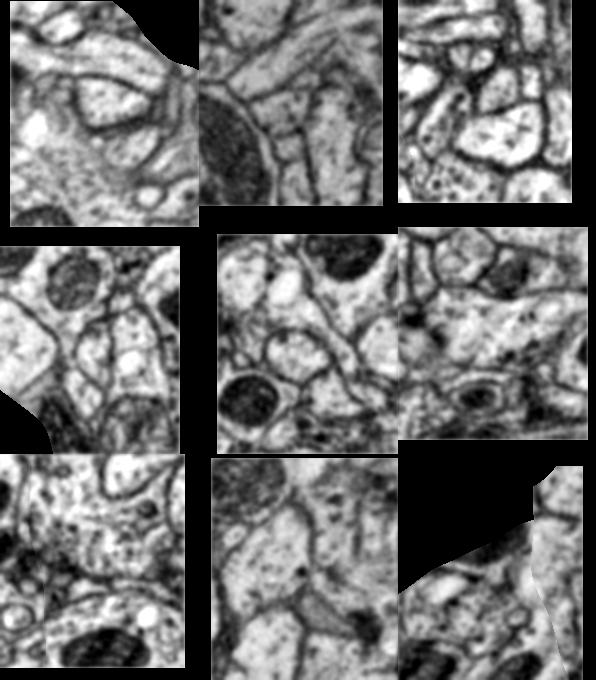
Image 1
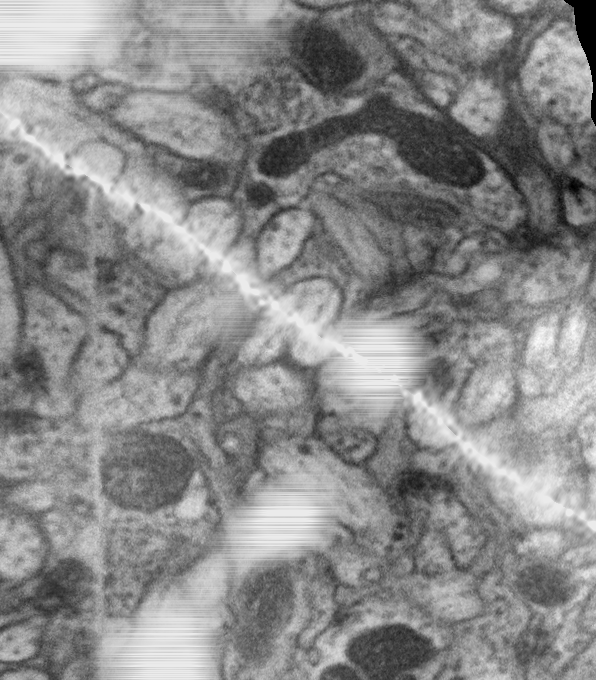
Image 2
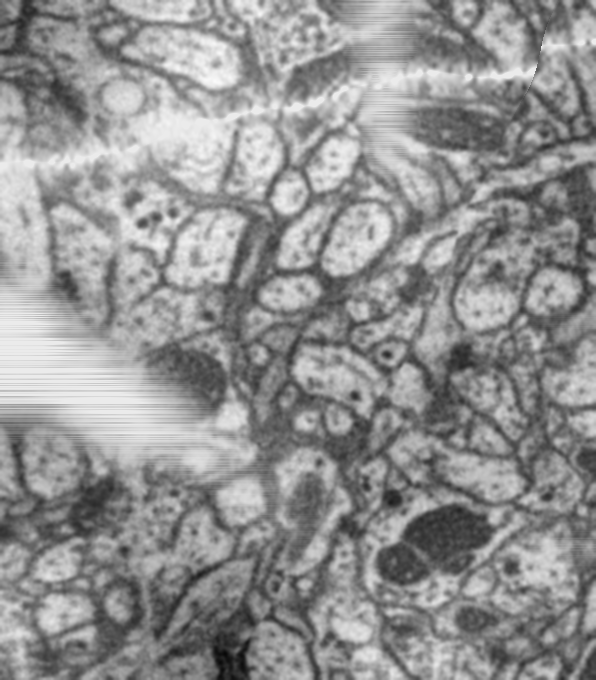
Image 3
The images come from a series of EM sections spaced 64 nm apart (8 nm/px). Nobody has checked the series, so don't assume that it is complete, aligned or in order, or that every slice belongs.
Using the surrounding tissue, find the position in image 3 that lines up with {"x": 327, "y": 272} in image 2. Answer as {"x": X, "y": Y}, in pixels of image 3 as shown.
{"x": 377, "y": 195}

